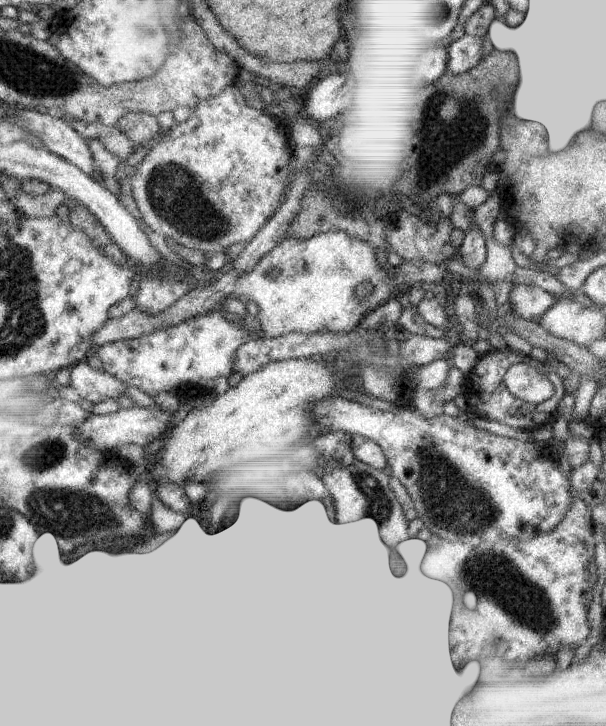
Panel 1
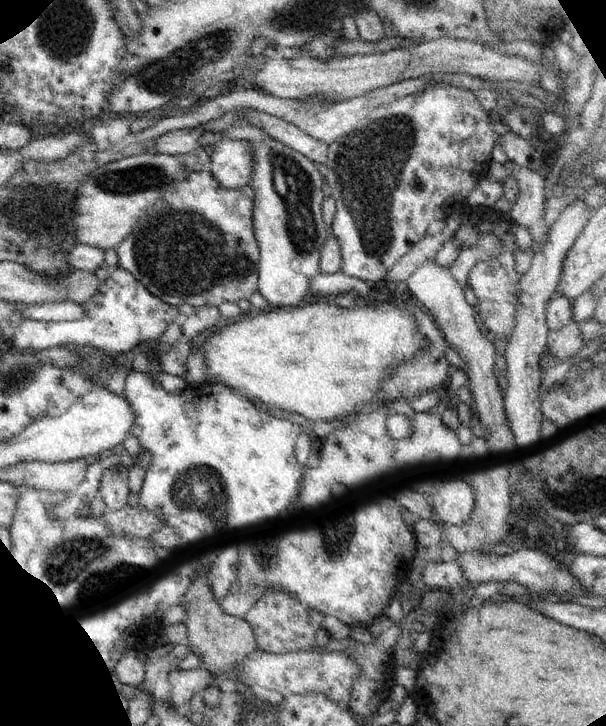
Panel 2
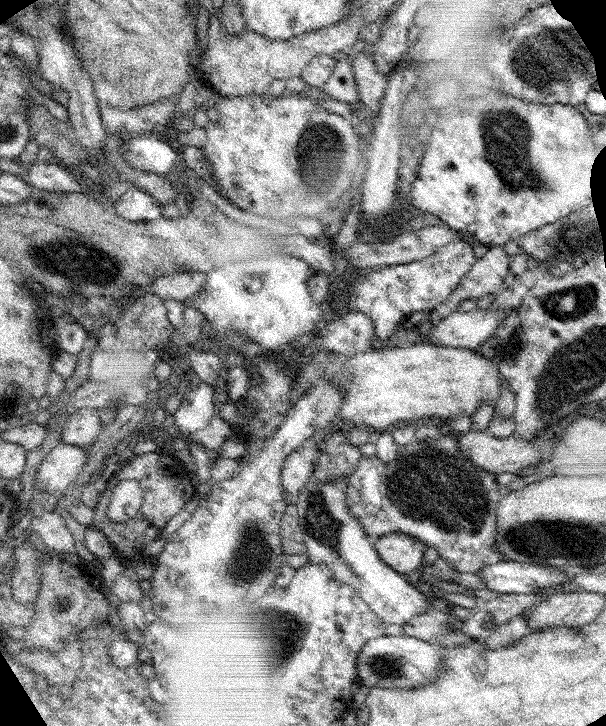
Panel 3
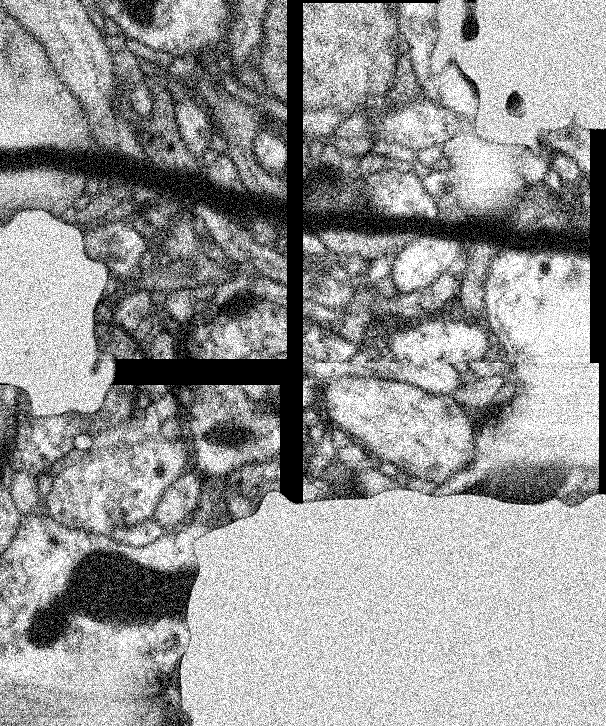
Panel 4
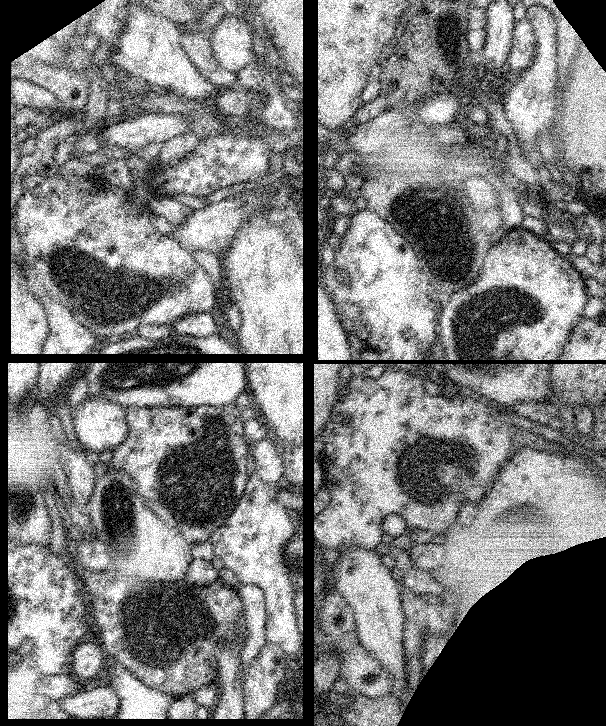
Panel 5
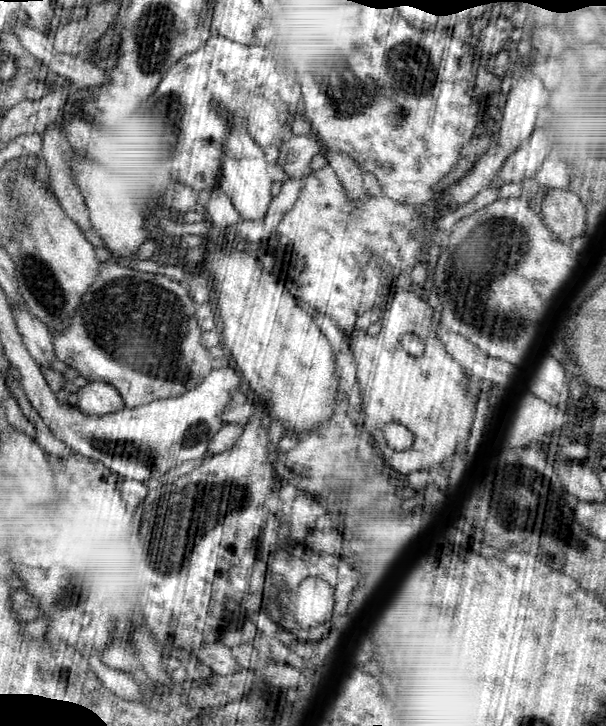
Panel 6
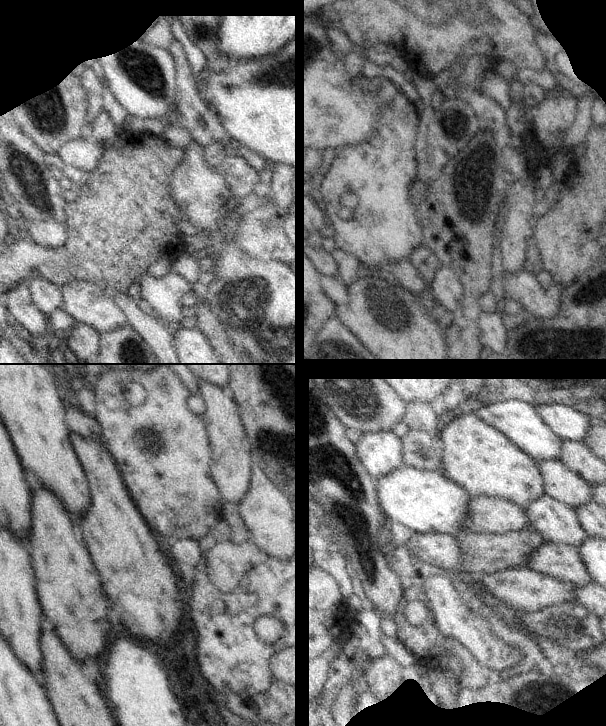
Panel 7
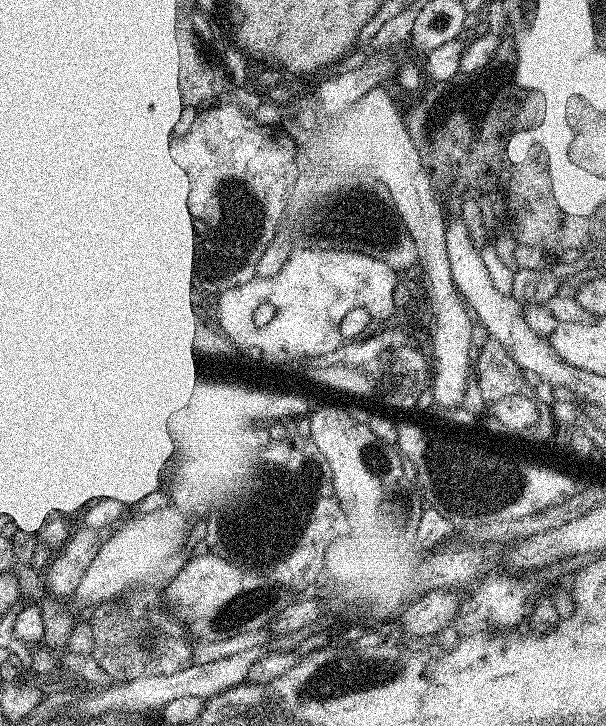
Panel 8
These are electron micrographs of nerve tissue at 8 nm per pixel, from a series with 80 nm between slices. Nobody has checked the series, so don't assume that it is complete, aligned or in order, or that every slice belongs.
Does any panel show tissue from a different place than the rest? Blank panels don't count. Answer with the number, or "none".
7

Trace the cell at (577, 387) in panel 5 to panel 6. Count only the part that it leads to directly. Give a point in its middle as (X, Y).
(562, 212)

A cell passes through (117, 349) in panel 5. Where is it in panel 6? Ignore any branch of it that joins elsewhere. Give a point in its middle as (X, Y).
(142, 443)

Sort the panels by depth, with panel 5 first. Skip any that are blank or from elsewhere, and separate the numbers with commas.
5, 2, 8, 6, 1, 3, 4

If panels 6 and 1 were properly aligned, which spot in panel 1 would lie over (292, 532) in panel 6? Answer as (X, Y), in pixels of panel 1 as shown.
(463, 392)

